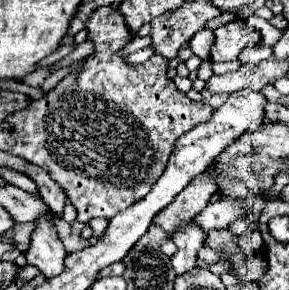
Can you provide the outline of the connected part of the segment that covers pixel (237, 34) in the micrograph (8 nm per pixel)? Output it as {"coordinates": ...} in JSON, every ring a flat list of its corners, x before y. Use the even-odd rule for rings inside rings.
{"coordinates":[[235,19,213,31,215,43,211,49,211,61,233,61,239,59,241,51,251,45,259,45,259,31,245,19]]}

